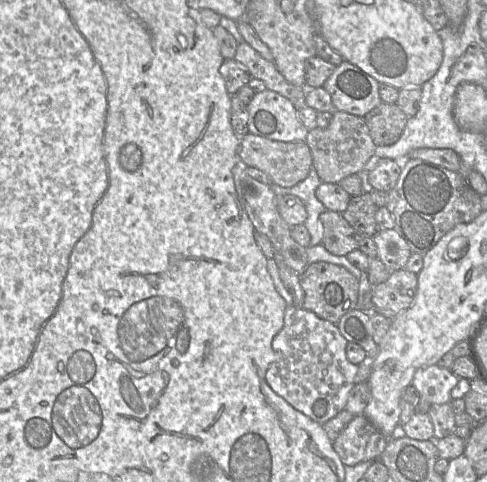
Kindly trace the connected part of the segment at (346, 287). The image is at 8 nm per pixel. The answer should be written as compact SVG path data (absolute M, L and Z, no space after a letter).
M328 262L308 264L300 276L300 285L304 292L302 307L335 325L346 313L357 309L360 280L343 266Z

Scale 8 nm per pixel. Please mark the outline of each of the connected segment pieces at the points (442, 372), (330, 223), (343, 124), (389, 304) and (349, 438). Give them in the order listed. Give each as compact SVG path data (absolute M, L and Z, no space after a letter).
M434 364L417 369L412 379L412 385L431 404L444 404L451 402L451 390L458 381L459 377L452 370Z
M326 210L319 219L323 226L322 245L336 256L346 256L359 248L361 235L352 228L340 212Z
M332 111L331 121L326 128L317 126L309 130L305 142L311 151L312 167L320 180L325 183L339 183L349 175L359 174L376 159L377 146L369 134L363 117L342 111Z
M405 268L392 271L386 281L374 286L372 290L374 311L393 319L412 306L417 288L417 274Z
M364 414L354 416L335 441L334 450L345 466L380 460L388 444L386 437Z

